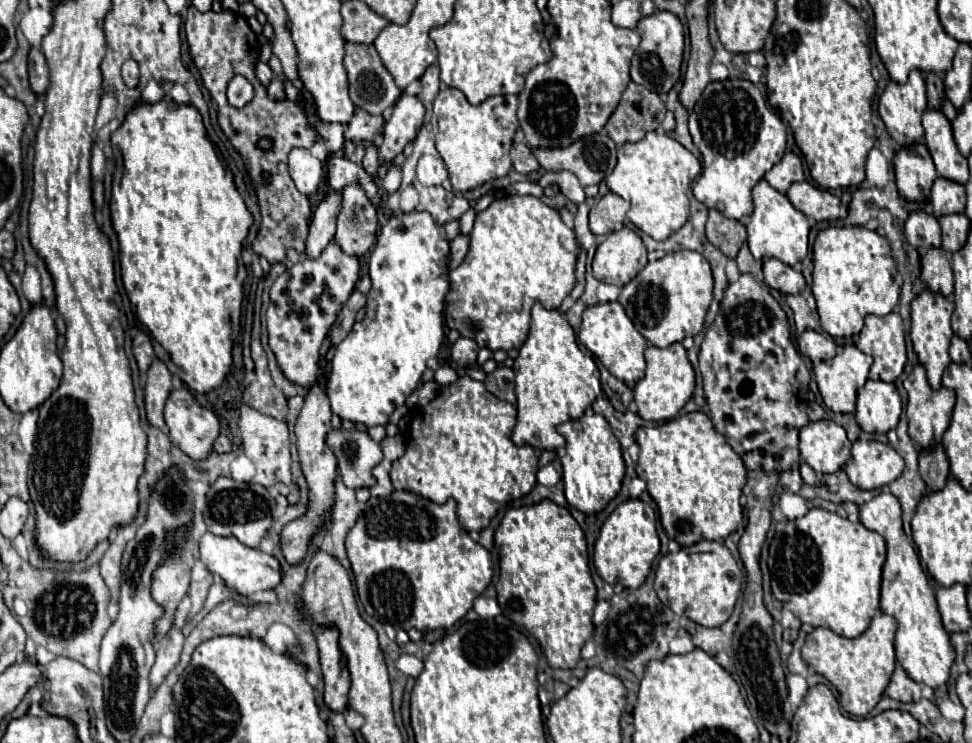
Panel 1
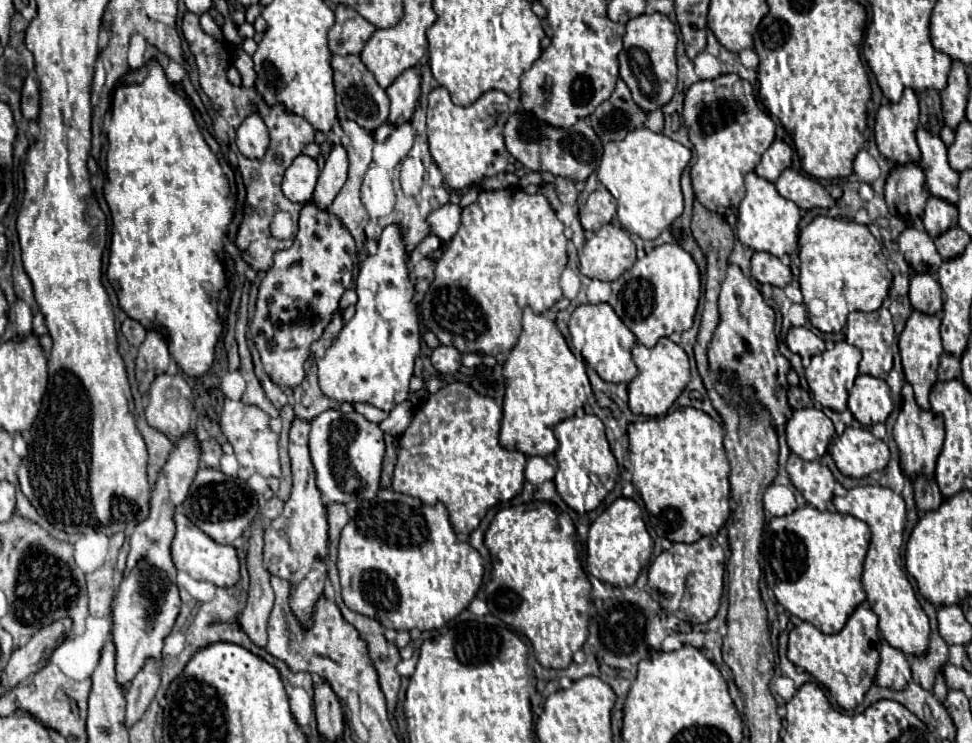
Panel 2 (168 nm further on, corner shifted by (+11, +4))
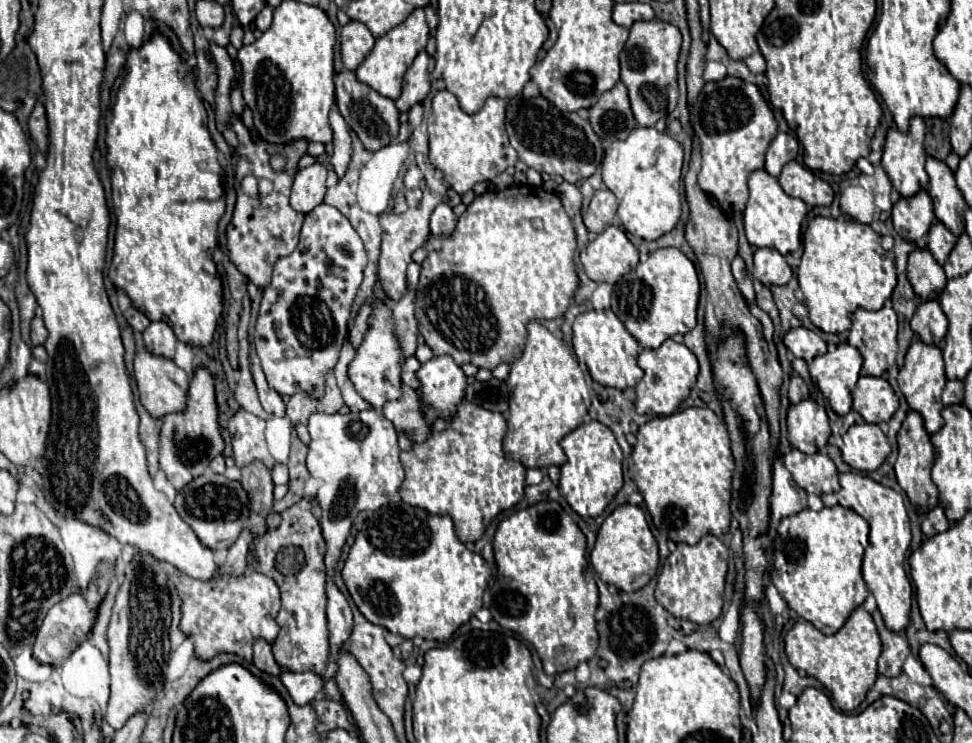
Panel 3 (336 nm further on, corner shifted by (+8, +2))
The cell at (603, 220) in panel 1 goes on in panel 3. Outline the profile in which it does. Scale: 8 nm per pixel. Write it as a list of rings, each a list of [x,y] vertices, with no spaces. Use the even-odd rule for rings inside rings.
[[[600,189],[594,193],[588,213],[584,215],[584,225],[592,233],[602,233],[608,225],[612,225],[616,217],[618,201],[610,189]]]

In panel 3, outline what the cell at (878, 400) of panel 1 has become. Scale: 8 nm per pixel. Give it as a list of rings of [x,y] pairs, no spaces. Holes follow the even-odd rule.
[[[860,377],[856,389],[852,391],[854,405],[868,423],[888,421],[898,409],[898,397],[890,383],[882,377]]]

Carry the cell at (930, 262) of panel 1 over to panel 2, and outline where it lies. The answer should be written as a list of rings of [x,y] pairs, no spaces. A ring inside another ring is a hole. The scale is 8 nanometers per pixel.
[[[913,273],[909,299],[913,309],[939,315],[943,305],[943,291],[939,281],[931,273]]]

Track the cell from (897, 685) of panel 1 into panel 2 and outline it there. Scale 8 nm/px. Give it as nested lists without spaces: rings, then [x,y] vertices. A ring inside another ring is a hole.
[[[883,641],[881,661],[879,661],[875,683],[879,687],[901,691],[907,687],[909,681],[911,681],[911,667],[909,667],[907,657]]]

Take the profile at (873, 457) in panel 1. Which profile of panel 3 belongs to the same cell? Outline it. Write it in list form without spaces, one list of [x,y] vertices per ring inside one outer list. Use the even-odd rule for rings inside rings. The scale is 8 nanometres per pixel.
[[[852,425],[842,439],[842,459],[856,471],[876,471],[890,455],[890,443],[878,425]]]

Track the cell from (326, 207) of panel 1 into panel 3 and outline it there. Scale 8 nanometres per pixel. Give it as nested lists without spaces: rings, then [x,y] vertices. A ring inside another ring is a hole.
[[[332,109],[330,111],[330,127],[334,133],[334,155],[332,155],[332,167],[342,177],[346,173],[346,167],[352,157],[352,145],[350,145],[350,129],[344,121],[344,117]]]

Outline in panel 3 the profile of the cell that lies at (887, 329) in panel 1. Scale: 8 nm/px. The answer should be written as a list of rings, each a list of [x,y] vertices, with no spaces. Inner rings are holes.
[[[882,307],[878,311],[858,309],[854,313],[848,343],[864,357],[862,375],[882,377],[896,363],[896,331],[898,321],[892,307]]]

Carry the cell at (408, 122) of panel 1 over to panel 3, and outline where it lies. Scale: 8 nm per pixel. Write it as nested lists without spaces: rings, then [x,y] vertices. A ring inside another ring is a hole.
[[[420,51],[410,69],[404,75],[404,89],[400,99],[396,99],[396,107],[400,111],[408,111],[414,103],[424,101],[424,97],[430,91],[430,75],[428,75],[428,61],[430,55],[426,51]]]

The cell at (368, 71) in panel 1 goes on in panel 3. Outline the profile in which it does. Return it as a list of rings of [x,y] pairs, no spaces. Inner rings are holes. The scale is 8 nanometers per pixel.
[[[352,71],[338,73],[334,77],[334,83],[336,83],[336,105],[342,113],[342,117],[348,121],[350,129],[360,137],[362,145],[368,151],[378,151],[384,145],[390,145],[398,137],[400,111],[392,99],[382,97],[380,93],[376,93],[368,85],[360,83]]]

